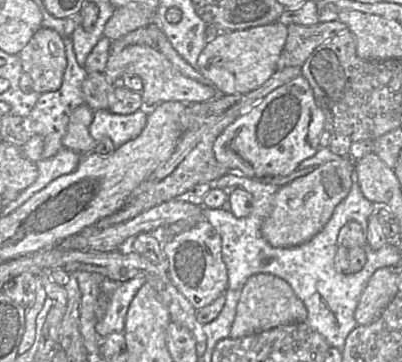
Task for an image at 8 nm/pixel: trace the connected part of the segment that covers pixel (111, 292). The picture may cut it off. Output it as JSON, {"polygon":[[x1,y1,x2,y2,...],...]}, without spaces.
{"polygon":[[144,277,124,282,104,278,100,282,100,294,107,297,105,312,95,325,95,331,100,339,114,332,123,333,129,306,145,282]]}

